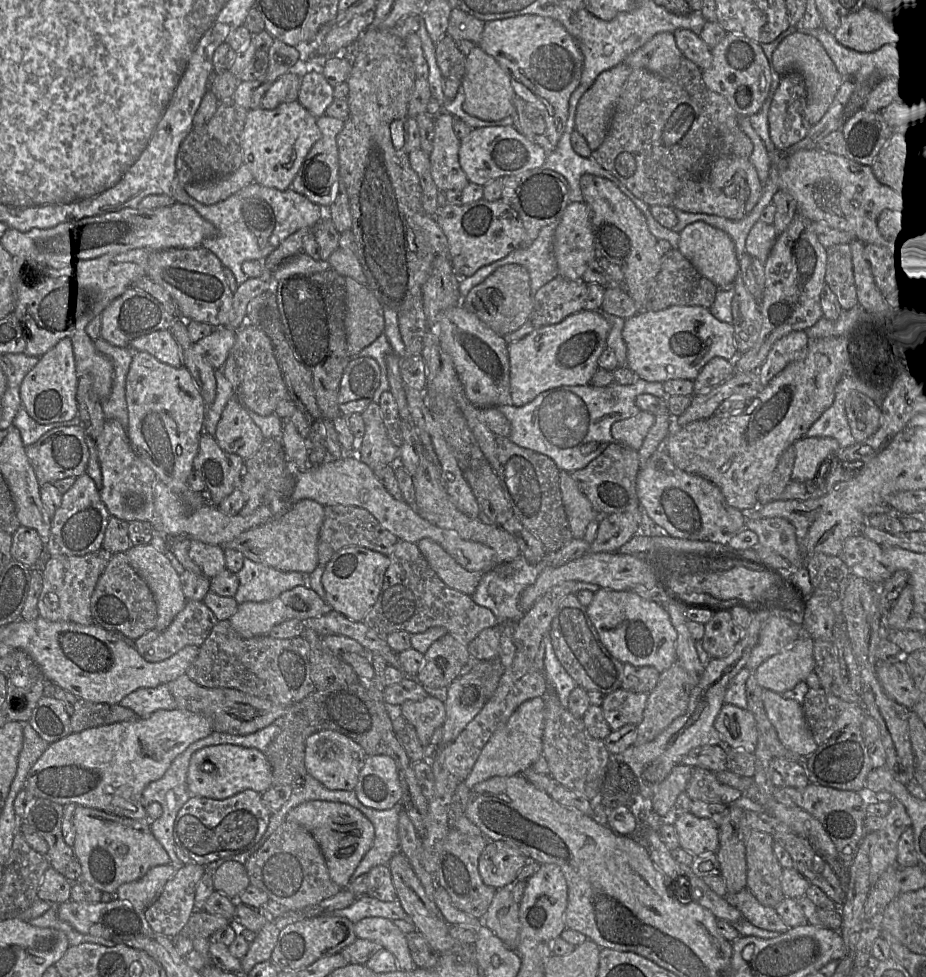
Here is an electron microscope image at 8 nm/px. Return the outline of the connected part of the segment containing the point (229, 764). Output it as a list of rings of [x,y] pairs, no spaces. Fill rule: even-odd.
[[[230,744],[207,746],[198,750],[192,756],[189,764],[187,787],[192,796],[223,800],[249,789],[262,794],[271,786],[271,765],[266,754],[256,748],[245,748]],[[205,761],[214,765],[213,771],[203,770]]]

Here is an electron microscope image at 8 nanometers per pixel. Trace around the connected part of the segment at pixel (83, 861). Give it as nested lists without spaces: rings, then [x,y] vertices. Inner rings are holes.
[[[77,805],[73,814],[74,856],[81,865],[79,881],[115,895],[119,886],[142,878],[149,869],[170,864],[170,857],[151,831],[146,818],[133,819]]]

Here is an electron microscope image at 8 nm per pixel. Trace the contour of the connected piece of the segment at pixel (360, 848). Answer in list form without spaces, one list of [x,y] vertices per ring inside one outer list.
[[[320,800],[296,806],[288,812],[286,821],[296,822],[311,833],[325,858],[331,880],[341,889],[346,889],[352,874],[373,844],[375,831],[371,821],[349,804]]]

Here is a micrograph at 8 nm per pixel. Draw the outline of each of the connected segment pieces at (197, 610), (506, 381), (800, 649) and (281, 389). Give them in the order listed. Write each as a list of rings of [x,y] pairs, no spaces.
[[[187,601],[184,609],[177,614],[173,622],[163,631],[155,628],[135,640],[135,648],[148,662],[161,662],[176,654],[186,646],[200,647],[219,622],[214,613],[202,601]]]
[[[462,306],[447,309],[441,315],[440,346],[447,353],[461,381],[466,398],[476,407],[512,405],[509,355],[503,337],[497,335]]]
[[[804,633],[781,652],[769,657],[754,671],[758,684],[779,694],[791,690],[814,671],[814,639]]]
[[[245,324],[237,331],[235,343],[228,353],[222,372],[244,407],[261,416],[275,413],[278,404],[288,397],[271,340],[262,330],[252,325]]]

